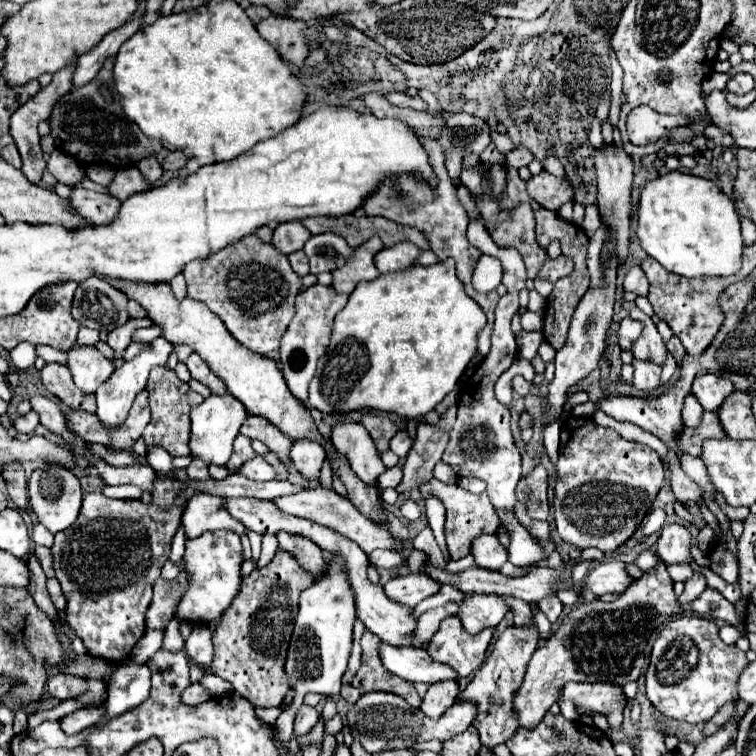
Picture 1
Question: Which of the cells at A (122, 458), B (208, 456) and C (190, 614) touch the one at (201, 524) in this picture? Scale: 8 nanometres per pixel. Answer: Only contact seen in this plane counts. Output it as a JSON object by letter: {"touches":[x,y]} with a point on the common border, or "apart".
{"A":"apart","B":"apart","C":{"touches":[215,530]}}

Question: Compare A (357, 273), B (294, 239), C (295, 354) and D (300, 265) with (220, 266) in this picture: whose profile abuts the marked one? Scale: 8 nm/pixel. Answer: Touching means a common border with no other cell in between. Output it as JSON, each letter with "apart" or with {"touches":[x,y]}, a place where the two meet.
{"A":"apart","B":{"touches":[277,249]},"C":{"touches":[291,319]},"D":{"touches":[292,267]}}

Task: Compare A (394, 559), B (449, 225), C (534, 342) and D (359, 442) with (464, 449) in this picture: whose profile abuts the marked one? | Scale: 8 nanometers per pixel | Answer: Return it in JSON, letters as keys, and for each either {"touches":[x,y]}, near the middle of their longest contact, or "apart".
{"A":"apart","B":{"touches":[492,328]},"C":{"touches":[517,345]},"D":"apart"}

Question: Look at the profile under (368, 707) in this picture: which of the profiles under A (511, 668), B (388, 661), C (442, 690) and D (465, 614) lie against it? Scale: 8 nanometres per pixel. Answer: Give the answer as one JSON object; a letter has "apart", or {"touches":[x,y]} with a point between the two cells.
{"A":{"touches":[473,704]},"B":"apart","C":{"touches":[437,717]},"D":"apart"}

